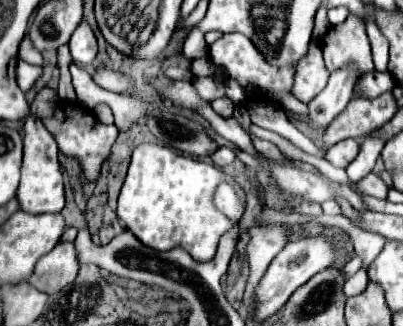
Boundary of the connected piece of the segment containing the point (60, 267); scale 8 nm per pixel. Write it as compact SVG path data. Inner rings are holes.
M60 242L50 254L38 260L34 274L30 276L30 284L36 286L40 292L54 294L72 284L78 276L78 270L80 262L74 242Z

